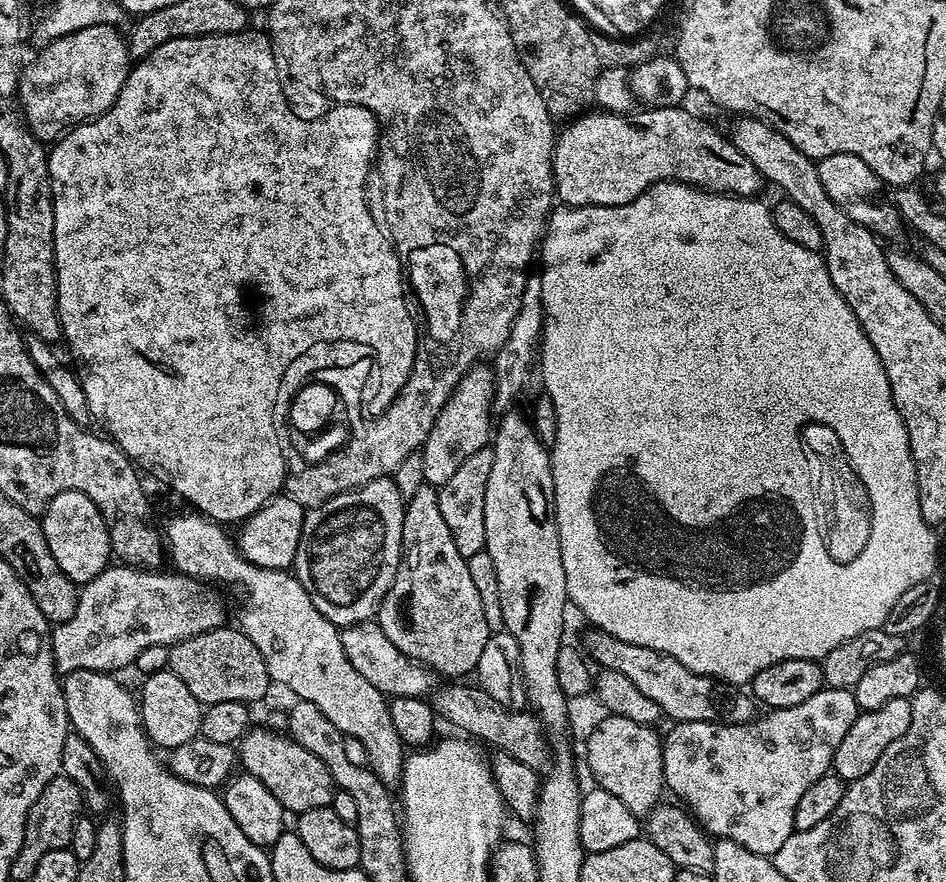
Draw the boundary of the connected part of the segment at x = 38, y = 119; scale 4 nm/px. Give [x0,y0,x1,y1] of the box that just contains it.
[18,24,133,142]

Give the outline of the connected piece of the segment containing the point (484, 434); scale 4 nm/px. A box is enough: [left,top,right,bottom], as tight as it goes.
[422,363,495,486]

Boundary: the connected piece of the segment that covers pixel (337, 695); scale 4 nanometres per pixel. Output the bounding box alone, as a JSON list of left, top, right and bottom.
[166,510,406,785]

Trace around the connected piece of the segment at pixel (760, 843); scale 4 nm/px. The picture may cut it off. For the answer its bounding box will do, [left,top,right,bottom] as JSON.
[662,686,860,858]

